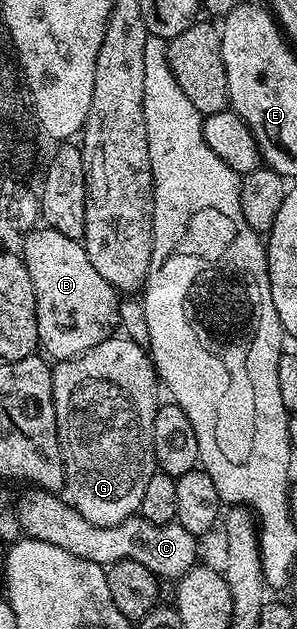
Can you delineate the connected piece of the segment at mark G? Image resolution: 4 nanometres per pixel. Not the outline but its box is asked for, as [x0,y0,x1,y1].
[52,334,162,524]

